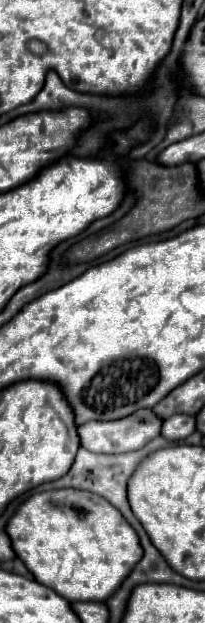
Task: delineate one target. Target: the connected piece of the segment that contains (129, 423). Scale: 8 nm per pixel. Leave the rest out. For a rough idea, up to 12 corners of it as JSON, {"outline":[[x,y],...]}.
{"outline":[[139,410],[79,426],[81,448],[123,454],[159,436],[161,418]]}

